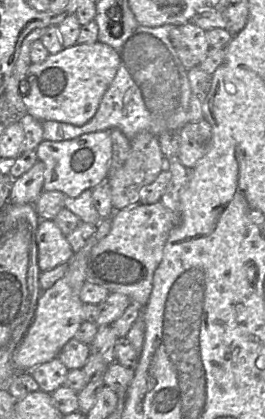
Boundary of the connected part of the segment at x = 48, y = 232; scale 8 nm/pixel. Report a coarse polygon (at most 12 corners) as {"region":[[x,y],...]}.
{"region":[[53,220],[34,231],[41,272],[67,264],[74,255]]}

